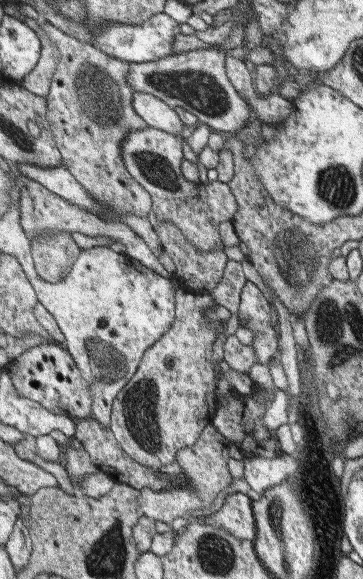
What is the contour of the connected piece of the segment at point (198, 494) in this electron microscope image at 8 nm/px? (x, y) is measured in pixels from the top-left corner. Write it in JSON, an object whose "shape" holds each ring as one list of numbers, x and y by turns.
{"shape":[[209,426,209,430,205,430,205,434,201,436,201,442,197,442,197,446,188,446,177,453,176,462,185,474,185,480,180,484,181,487,170,488,166,491,154,491,150,488,140,490,138,501,141,510,144,511,144,516,171,525,174,518,183,517,185,514,189,515,191,510,212,507,217,495,226,490,226,486,230,486,233,479,230,471,227,470,229,447,219,444,217,440,225,440,225,438,214,426]]}

